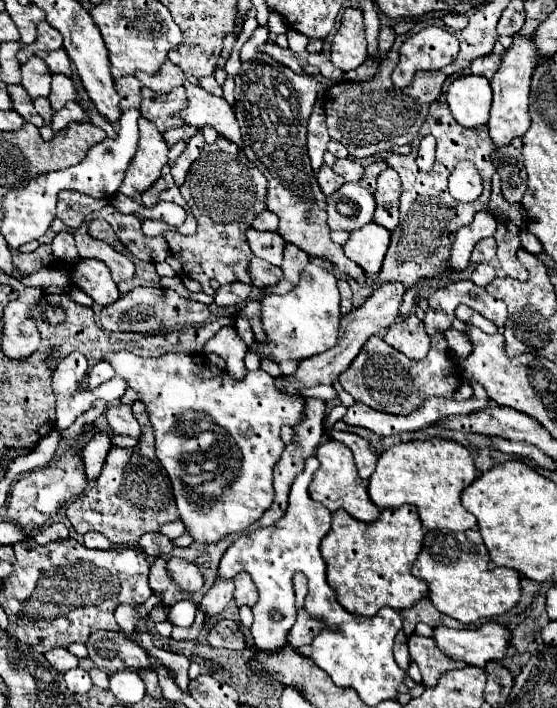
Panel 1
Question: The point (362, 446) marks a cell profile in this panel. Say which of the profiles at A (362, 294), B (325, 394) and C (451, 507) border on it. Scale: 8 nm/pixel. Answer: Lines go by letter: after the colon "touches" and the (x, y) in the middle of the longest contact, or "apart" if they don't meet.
A: apart
B: apart
C: touches (374, 468)

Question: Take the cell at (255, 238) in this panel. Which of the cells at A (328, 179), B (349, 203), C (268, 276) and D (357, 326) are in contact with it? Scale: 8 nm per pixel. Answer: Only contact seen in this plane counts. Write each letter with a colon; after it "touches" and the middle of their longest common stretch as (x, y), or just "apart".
A: apart
B: apart
C: touches (267, 261)
D: apart

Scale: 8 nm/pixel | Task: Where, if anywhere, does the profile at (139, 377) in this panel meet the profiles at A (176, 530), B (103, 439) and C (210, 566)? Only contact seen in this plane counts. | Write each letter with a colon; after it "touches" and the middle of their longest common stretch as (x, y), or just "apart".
A: touches (183, 524)
B: apart
C: touches (218, 540)

